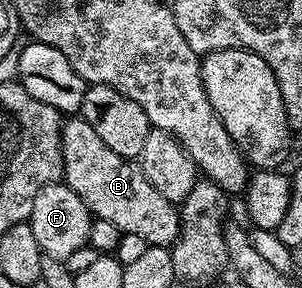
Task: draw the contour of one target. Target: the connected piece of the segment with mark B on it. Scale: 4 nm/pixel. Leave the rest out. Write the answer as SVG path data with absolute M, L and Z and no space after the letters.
M72 115L67 118L60 126L60 138L62 139L62 159L64 160L64 176L63 184L68 185L74 191L74 195L78 195L78 199L82 199L82 203L86 203L86 207L92 212L95 219L107 219L110 223L114 223L114 227L118 227L121 233L129 233L130 235L138 235L141 239L146 239L146 243L150 245L163 245L170 247L176 242L180 236L182 228L180 223L180 210L173 202L166 199L166 195L162 195L162 191L158 191L158 187L154 187L154 183L150 183L150 179L146 179L144 170L140 168L135 160L118 155L118 151L110 151L110 147L106 147L106 143L102 143L102 138L94 132L94 127L90 127L90 123L86 123L84 118L79 115Z

